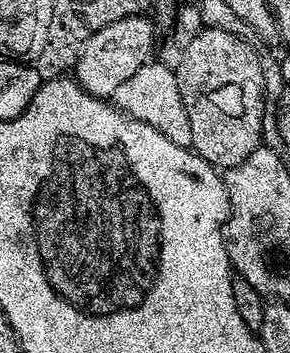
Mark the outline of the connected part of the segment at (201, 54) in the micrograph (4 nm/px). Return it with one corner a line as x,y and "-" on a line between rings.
203,27
195,33
188,50
180,56
176,69
180,98
184,102
184,110
188,110
188,122
192,122
193,151
219,170
235,168
263,143
262,115
266,112
267,103
264,60
258,57
257,50
248,41
246,36
237,36
223,28

